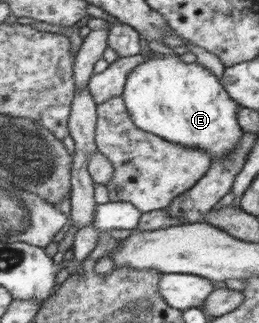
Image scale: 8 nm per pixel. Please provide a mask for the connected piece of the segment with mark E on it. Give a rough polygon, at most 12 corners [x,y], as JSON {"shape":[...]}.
{"shape":[[157,53],[122,96],[142,131],[212,161],[240,105],[196,62]]}

